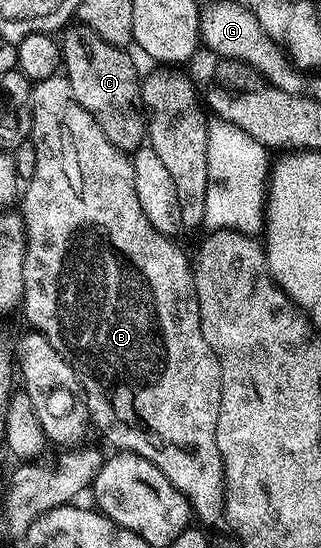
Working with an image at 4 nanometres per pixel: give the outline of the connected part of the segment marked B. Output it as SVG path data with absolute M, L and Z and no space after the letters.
M58 72L50 79L42 79L32 86L30 114L32 113L32 134L30 140L36 152L36 175L23 186L24 222L28 232L28 254L24 260L24 303L22 313L28 316L28 325L33 330L43 333L58 355L73 368L83 389L83 402L87 408L87 416L91 424L96 424L104 432L104 437L116 451L142 455L142 459L150 459L166 479L178 491L184 493L189 505L192 506L197 518L204 517L211 509L223 510L224 507L224 464L218 451L216 432L218 431L218 411L222 391L220 390L220 368L214 351L202 339L200 326L200 308L196 298L196 288L192 278L190 257L175 245L173 238L167 233L159 233L146 219L142 211L142 203L138 203L138 191L134 191L134 167L129 154L125 150L114 147L106 135L102 135L102 127L74 99L74 91L70 87L67 76Z

